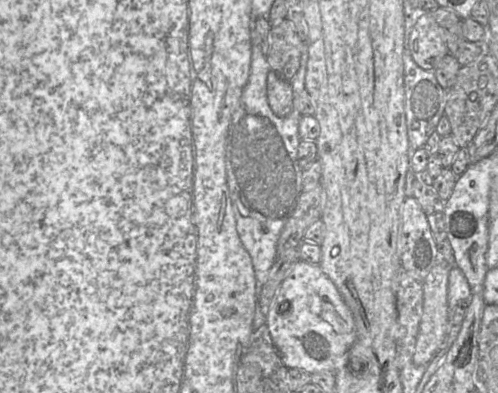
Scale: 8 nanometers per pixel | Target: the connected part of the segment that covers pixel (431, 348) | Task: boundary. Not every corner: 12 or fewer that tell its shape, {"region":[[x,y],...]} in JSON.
{"region":[[440,255],[423,281],[411,362],[427,364],[448,327],[451,265]]}

